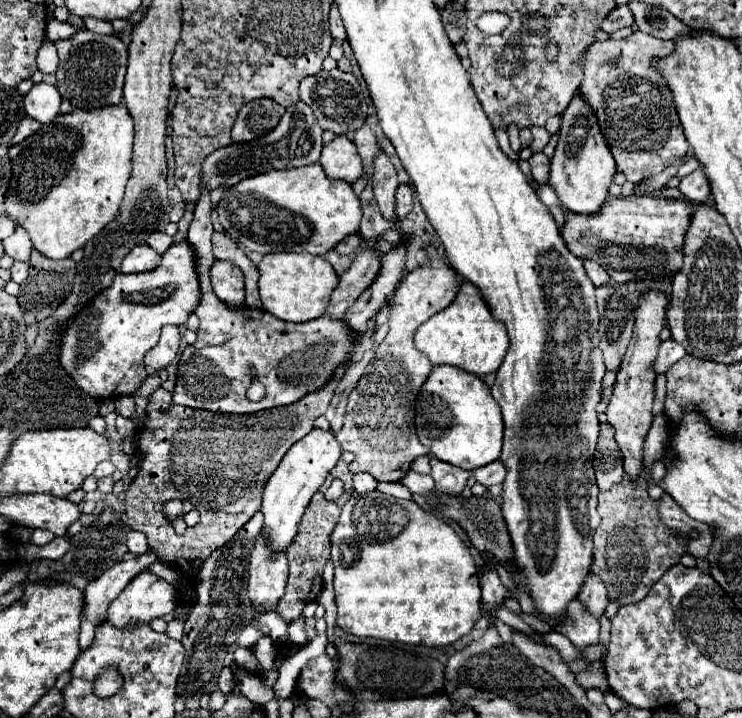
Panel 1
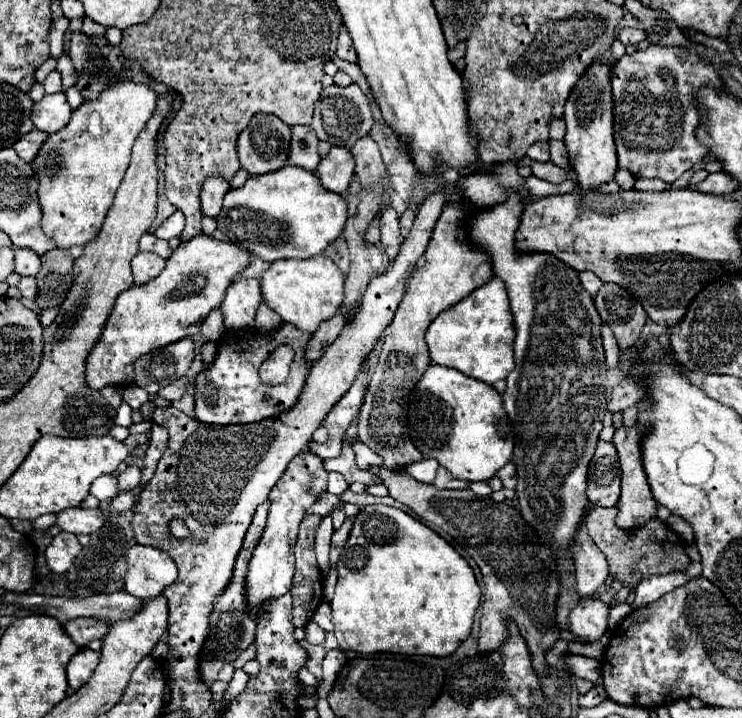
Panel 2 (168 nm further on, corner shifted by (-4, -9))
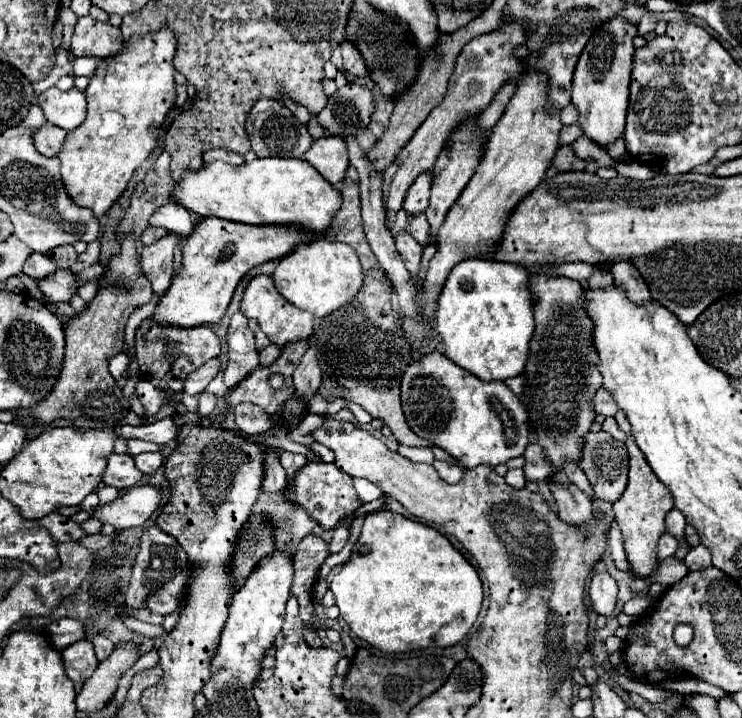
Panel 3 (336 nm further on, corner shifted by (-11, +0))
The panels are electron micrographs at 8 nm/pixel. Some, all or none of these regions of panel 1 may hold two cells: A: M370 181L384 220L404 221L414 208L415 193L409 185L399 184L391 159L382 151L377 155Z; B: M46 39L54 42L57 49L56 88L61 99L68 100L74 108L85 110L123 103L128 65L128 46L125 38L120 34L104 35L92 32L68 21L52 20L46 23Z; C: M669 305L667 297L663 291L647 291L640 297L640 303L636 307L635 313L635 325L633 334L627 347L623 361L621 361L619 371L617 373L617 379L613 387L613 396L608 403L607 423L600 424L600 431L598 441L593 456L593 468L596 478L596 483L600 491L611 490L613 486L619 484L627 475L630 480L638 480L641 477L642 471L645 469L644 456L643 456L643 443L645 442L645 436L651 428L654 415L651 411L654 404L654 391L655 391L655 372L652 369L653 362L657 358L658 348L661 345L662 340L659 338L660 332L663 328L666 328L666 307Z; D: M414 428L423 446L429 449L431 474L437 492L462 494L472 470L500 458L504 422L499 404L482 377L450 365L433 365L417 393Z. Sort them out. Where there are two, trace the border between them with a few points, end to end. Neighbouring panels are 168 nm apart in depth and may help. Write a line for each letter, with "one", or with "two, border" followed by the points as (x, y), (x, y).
A: two, border (400, 184), (395, 191), (394, 212), (397, 219)
B: two, border (82, 29), (67, 38), (58, 39), (54, 42)
C: two, border (607, 423), (613, 429), (614, 440), (621, 454), (624, 474)
D: two, border (432, 457), (434, 456), (442, 461), (462, 467), (470, 473)

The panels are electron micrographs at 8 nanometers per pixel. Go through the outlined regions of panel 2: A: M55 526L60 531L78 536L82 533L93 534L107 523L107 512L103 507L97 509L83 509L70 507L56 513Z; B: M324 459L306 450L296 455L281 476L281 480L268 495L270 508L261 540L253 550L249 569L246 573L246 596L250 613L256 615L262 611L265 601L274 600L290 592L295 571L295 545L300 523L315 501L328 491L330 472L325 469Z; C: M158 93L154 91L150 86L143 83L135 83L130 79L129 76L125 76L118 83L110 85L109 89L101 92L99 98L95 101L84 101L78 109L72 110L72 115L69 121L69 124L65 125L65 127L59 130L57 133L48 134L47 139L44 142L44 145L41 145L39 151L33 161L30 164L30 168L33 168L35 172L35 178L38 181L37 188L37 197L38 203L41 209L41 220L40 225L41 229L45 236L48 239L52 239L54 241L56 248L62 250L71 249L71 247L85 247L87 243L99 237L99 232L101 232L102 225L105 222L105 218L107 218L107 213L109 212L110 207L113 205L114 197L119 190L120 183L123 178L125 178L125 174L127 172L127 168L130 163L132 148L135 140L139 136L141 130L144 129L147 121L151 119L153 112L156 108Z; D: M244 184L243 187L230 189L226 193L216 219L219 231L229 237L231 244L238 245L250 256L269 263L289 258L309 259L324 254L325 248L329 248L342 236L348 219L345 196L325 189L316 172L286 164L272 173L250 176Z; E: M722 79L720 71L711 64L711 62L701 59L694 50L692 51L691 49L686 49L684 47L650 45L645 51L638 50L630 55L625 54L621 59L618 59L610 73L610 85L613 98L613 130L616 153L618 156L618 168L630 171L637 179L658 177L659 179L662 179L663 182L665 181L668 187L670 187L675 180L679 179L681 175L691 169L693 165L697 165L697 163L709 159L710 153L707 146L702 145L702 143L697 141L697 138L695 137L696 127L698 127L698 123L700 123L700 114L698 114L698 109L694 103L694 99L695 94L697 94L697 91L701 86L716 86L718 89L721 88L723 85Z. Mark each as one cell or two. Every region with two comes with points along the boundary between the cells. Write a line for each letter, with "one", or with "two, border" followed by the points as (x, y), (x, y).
A: one
B: one
C: one
D: one
E: one

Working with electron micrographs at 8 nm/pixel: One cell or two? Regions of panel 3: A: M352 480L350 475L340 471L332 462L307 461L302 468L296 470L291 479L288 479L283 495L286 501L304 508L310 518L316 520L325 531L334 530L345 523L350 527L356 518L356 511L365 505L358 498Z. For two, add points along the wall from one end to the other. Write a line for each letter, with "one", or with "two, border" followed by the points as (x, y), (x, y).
A: one

